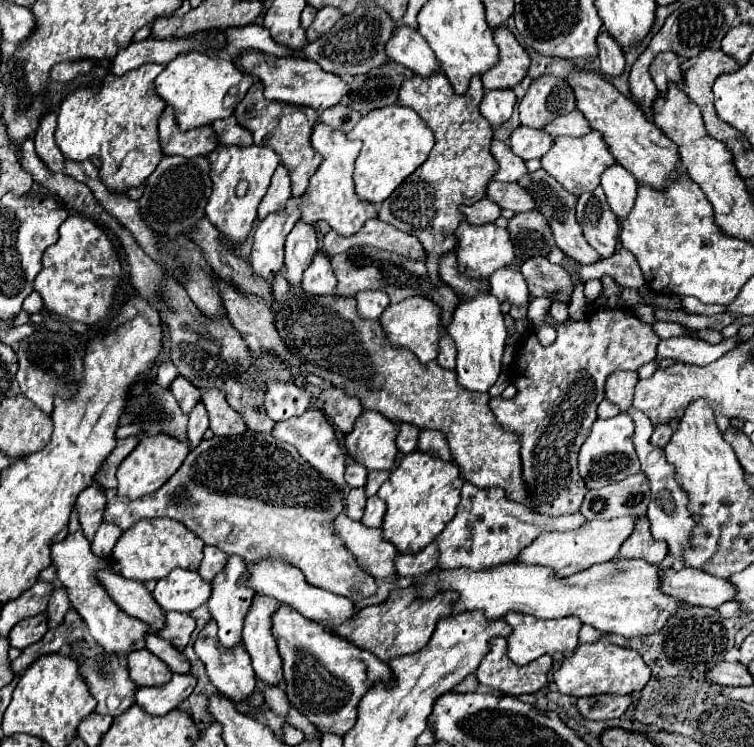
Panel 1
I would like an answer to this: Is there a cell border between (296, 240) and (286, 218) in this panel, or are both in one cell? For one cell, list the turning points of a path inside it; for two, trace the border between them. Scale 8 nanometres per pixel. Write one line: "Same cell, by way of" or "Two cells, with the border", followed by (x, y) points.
Two cells, with the border (283, 271), (285, 241), (287, 235), (289, 235), (289, 233), (291, 232), (291, 229), (293, 229), (293, 227), (297, 224), (297, 221), (300, 220)

